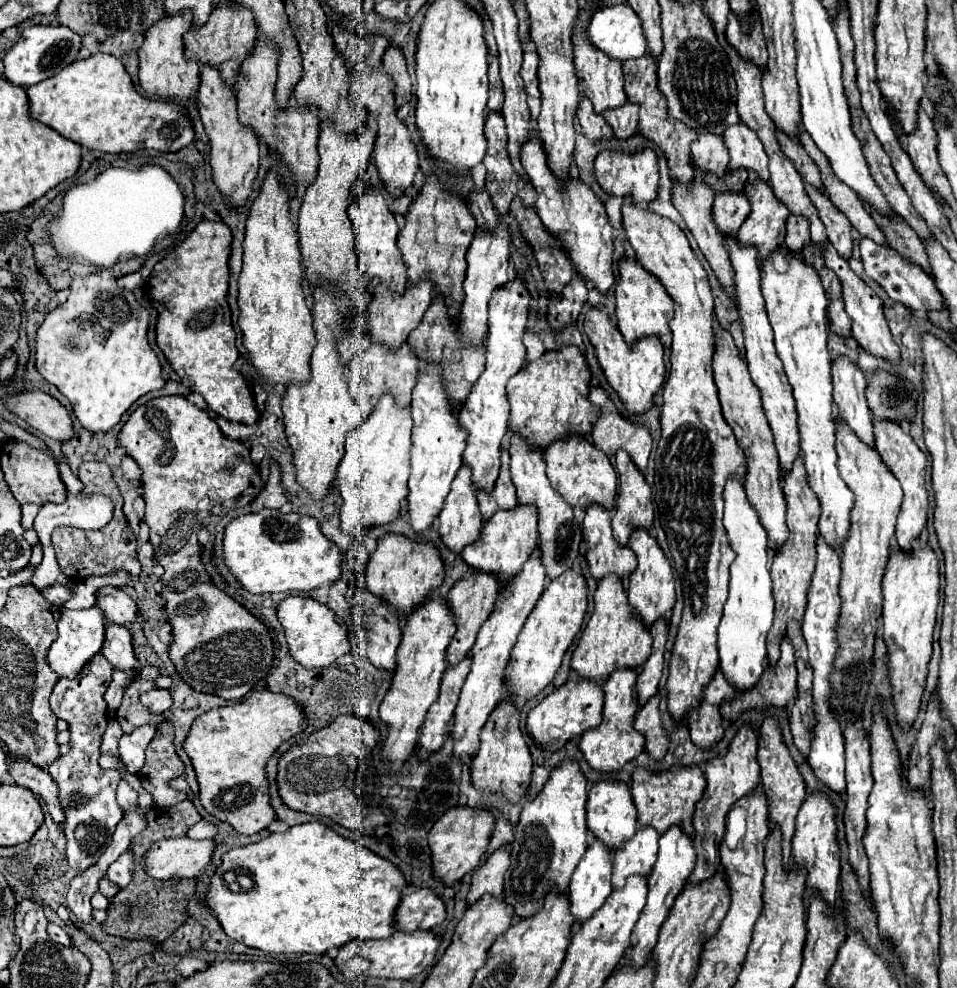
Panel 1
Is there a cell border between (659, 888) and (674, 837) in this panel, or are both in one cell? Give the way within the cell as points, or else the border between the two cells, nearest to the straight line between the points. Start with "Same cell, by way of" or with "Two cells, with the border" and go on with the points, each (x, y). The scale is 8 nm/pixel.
Same cell, by way of (671, 858)

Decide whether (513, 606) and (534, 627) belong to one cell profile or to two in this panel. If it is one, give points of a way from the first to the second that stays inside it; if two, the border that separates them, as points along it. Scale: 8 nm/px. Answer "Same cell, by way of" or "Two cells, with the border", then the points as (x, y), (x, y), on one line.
Two cells, with the border (506, 695), (505, 672), (512, 649), (516, 646), (518, 635), (528, 615), (534, 610), (540, 595), (543, 595), (549, 580)

